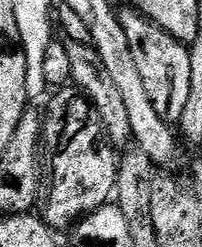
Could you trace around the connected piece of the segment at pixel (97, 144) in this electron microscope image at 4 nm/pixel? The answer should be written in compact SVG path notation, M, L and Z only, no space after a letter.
M76 87L61 89L53 98L48 98L49 106L44 106L43 116L45 119L45 131L43 134L43 145L46 150L57 153L53 157L53 186L48 186L45 201L45 213L43 220L50 230L68 230L77 224L82 217L89 213L102 209L110 204L117 187L117 169L119 153L114 146L109 144L108 137L105 136L105 129L101 125L101 120L97 114L97 109L89 98Z

